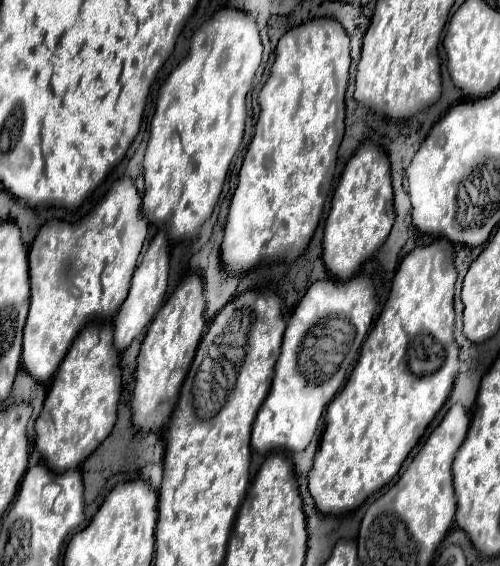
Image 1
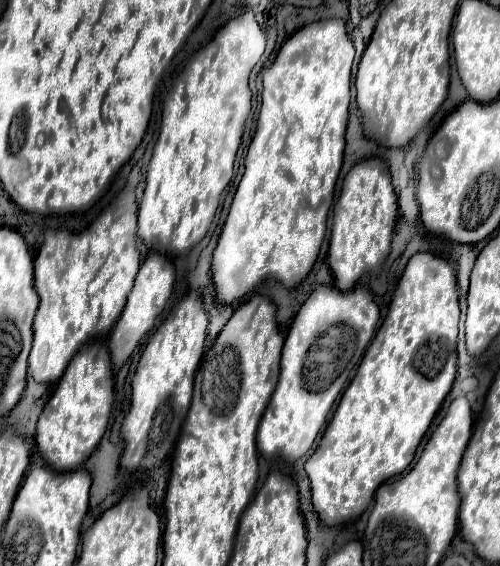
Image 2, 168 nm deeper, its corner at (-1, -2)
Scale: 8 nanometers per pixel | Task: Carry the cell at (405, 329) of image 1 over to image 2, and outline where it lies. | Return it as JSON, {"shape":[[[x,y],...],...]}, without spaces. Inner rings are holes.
{"shape":[[[431,253],[409,259],[395,289],[389,313],[373,337],[357,375],[345,389],[321,445],[307,459],[313,511],[323,525],[357,519],[381,483],[403,473],[429,429],[457,375],[455,349],[459,325],[459,287],[455,263]]]}

